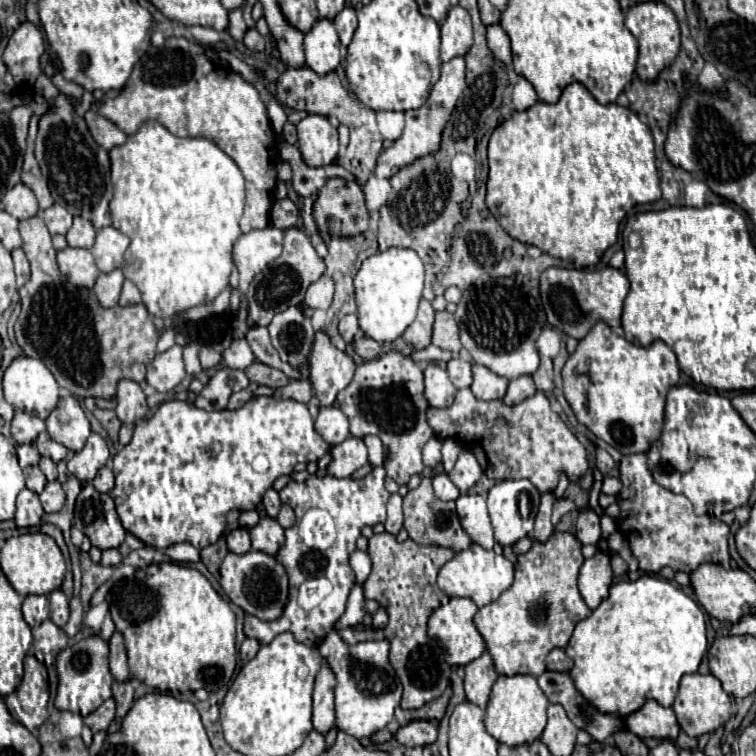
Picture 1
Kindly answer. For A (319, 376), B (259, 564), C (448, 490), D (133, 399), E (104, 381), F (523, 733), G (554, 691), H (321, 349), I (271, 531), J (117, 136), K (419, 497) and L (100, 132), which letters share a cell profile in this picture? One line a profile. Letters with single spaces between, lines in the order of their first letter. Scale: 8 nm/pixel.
A H
B
C
D
E
F
G
I
J L
K

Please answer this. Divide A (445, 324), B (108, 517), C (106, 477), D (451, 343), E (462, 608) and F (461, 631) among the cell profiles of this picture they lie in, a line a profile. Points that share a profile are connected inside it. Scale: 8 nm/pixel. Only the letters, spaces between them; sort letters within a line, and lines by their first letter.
A D
B
C
E F

